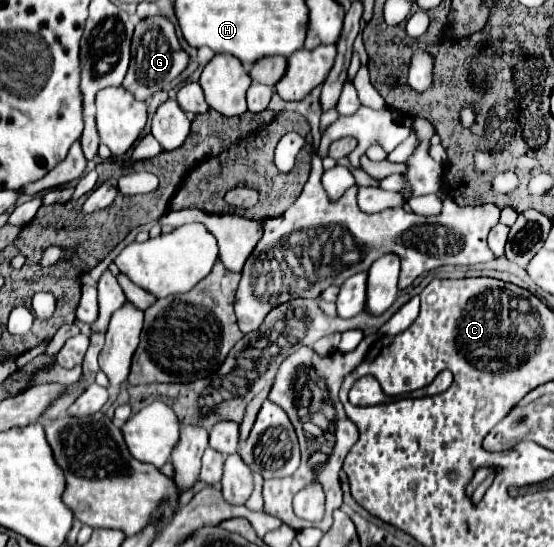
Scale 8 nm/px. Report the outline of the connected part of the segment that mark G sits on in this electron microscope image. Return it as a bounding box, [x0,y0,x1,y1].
[123,17,189,101]

